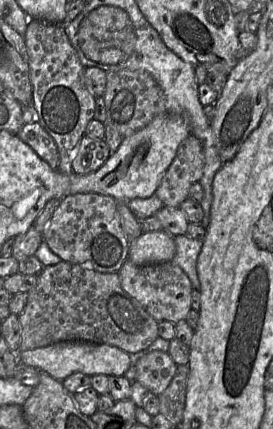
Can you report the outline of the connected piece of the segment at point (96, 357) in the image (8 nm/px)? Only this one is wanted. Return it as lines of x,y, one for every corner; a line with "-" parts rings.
83,341
58,342
46,347
21,350
17,354
19,362
48,373
56,380
63,381
73,373
89,376
124,376
130,367
129,353
108,344
88,343

